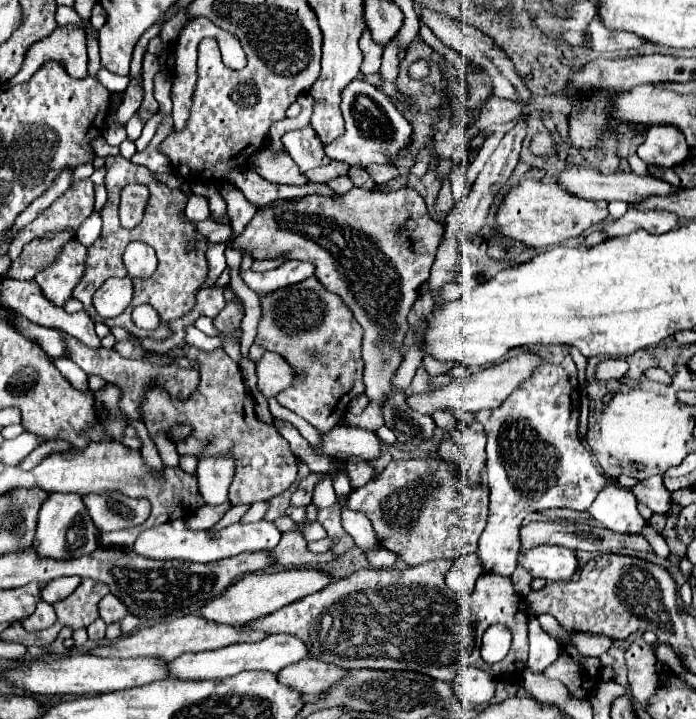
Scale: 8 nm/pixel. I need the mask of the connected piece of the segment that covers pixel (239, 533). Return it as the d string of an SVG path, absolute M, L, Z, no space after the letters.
M171 520L161 526L155 526L151 530L145 530L139 534L135 546L131 546L137 554L153 560L185 560L185 562L215 562L223 558L237 556L241 552L255 552L255 550L273 550L281 538L281 532L275 528L273 522L259 520L253 524L233 524L217 532L215 536L209 530L191 532L183 526L183 520Z

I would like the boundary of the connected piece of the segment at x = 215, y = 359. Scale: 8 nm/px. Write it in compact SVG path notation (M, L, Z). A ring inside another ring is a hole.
M123 340L123 342L115 342L113 350L119 352L123 358L149 362L153 366L171 366L177 358L187 358L197 364L199 386L185 402L173 400L169 392L161 386L147 388L141 406L141 422L147 426L151 436L157 434L157 430L169 430L169 426L173 426L175 422L191 424L193 434L185 442L177 444L177 452L181 456L189 454L195 456L197 460L207 456L233 458L235 478L233 484L229 486L231 506L269 500L281 494L283 490L287 490L295 482L297 464L293 462L293 452L289 450L289 444L285 444L283 436L279 436L279 432L271 424L257 420L255 402L247 394L247 388L243 384L243 374L237 362L233 362L221 348L205 352L193 346L183 346L183 348L173 348L165 354L155 354L155 352L145 352L137 340ZM251 458L255 458L255 464L251 464Z

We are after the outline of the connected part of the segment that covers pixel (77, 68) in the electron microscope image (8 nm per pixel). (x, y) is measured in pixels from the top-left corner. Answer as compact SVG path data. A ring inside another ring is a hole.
M77 24L57 26L53 34L29 50L25 66L9 84L27 82L45 62L61 62L65 72L73 78L88 76L88 54L85 50L85 32Z

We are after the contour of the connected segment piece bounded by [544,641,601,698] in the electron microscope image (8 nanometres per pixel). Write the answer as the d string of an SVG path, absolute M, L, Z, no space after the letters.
M571 642L560 643L560 649L556 665L547 667L544 675L563 682L571 698L589 698L599 680L599 658L579 654Z

